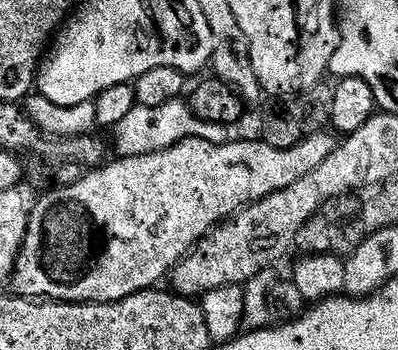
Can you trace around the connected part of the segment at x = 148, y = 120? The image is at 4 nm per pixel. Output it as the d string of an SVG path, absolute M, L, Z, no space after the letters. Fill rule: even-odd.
M175 99L166 105L157 107L141 107L137 105L126 113L122 121L114 128L116 134L117 156L129 159L135 155L149 155L155 151L165 151L184 139L201 139L211 143L254 143L257 142L258 132L262 129L260 115L254 113L230 125L214 125L194 117L187 102Z

